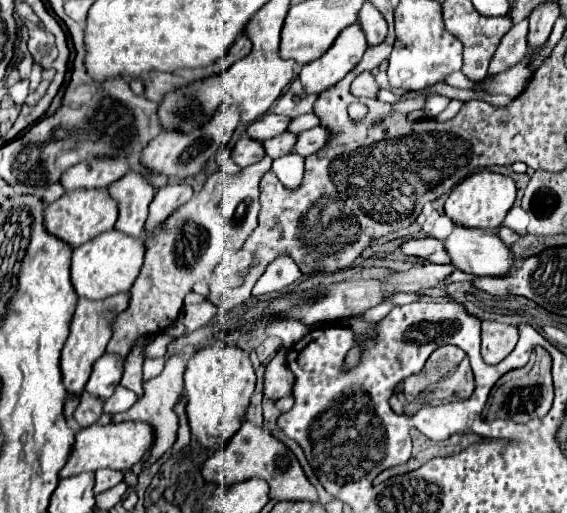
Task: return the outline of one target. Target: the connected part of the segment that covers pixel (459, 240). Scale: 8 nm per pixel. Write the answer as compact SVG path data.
M455 224L453 232L445 240L445 252L449 254L451 264L455 268L469 272L469 274L477 274L477 276L503 276L513 268L511 266L511 260L513 260L511 250L491 230L461 228L459 224Z

